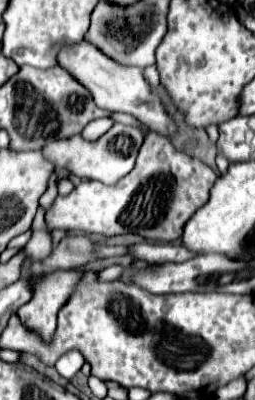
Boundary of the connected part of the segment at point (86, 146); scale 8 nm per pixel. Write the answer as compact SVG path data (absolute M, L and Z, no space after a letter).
M115 123L97 141L85 141L79 135L75 135L75 139L63 139L63 141L49 143L47 147L43 147L43 155L47 155L47 159L53 159L57 169L67 167L71 171L71 175L77 175L81 179L97 179L103 183L117 183L117 179L121 179L123 175L127 175L133 169L135 159L139 155L139 147L143 145L143 141L145 141L145 131L141 127Z

